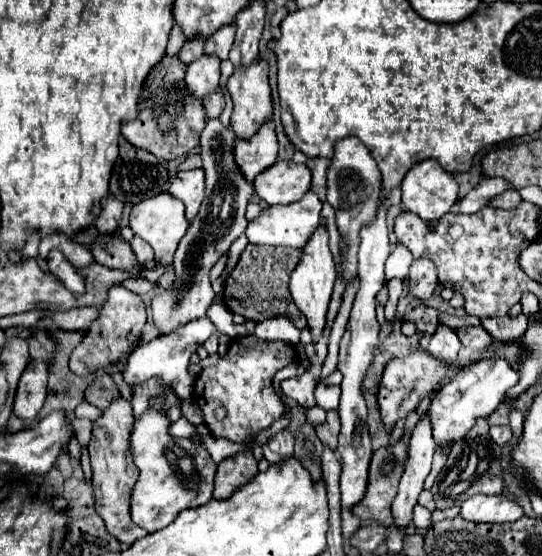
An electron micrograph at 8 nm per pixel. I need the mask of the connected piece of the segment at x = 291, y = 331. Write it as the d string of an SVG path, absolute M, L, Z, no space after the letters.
M273 317L273 319L257 323L255 337L265 339L265 341L287 341L287 343L297 345L299 329L287 317Z

